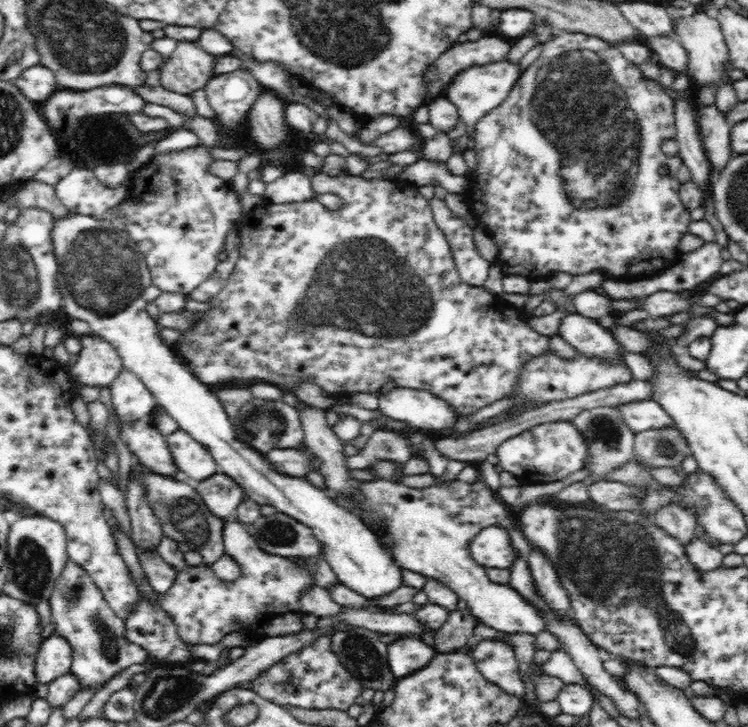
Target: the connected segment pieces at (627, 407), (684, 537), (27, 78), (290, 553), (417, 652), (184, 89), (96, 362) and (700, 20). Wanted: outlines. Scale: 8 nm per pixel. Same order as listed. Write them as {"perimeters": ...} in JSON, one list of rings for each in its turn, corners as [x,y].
{"perimeters":[[[[652,400],[633,401],[616,408],[619,408],[624,421],[635,434],[646,430],[675,427],[674,419],[666,413],[663,406]]],[[[668,504],[660,508],[656,514],[653,514],[652,519],[672,536],[679,537],[680,543],[684,546],[690,542],[696,530],[695,515],[680,504]]],[[[42,65],[27,68],[13,82],[30,100],[48,100],[50,94],[54,94],[58,88],[52,70]]],[[[282,512],[262,515],[254,523],[247,524],[247,529],[260,549],[268,554],[311,560],[321,556],[320,543],[312,529]]],[[[398,637],[388,645],[387,659],[390,670],[396,679],[411,675],[417,669],[424,668],[436,651],[420,639]]],[[[177,41],[176,50],[172,52],[170,60],[161,68],[163,73],[160,78],[160,85],[164,88],[184,95],[190,95],[195,90],[204,89],[206,83],[214,77],[215,58],[199,45],[199,41]]],[[[88,334],[80,337],[81,350],[71,375],[78,383],[90,387],[109,387],[123,369],[123,361],[110,342]]],[[[693,10],[675,22],[675,38],[686,49],[688,53],[688,74],[696,82],[708,85],[722,84],[724,76],[732,69],[730,53],[726,44],[722,28],[714,14],[707,14],[700,10]]]]}

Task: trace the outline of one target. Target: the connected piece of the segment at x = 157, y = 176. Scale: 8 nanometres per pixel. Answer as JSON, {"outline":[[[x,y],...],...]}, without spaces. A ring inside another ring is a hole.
{"outline":[[[199,145],[151,158],[140,170],[135,171],[136,174],[133,172],[130,175],[129,191],[120,203],[119,216],[110,220],[116,230],[126,230],[135,241],[151,272],[152,284],[160,288],[161,292],[188,295],[204,282],[220,261],[218,255],[224,251],[226,234],[234,227],[239,228],[244,219],[244,210],[232,180],[224,180],[207,170],[215,161],[209,149],[210,147]]]}

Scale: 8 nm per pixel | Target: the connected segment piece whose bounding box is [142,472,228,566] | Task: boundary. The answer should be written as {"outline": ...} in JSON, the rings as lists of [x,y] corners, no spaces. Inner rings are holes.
{"outline":[[[150,472],[142,478],[149,505],[159,517],[160,526],[164,534],[180,544],[190,545],[191,552],[202,555],[203,563],[211,566],[220,556],[227,554],[223,542],[223,520],[210,512],[208,506],[201,499],[194,484],[179,477],[159,475]]]}

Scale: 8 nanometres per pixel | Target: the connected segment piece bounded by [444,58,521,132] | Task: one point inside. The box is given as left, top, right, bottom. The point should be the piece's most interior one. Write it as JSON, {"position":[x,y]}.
{"position":[476,91]}

